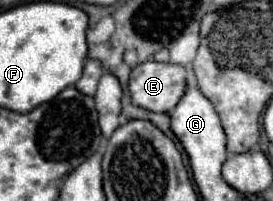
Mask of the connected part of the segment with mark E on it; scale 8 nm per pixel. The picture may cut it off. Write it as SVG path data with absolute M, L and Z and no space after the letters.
M143 62L129 76L131 102L149 112L171 114L185 92L185 68L161 62Z

